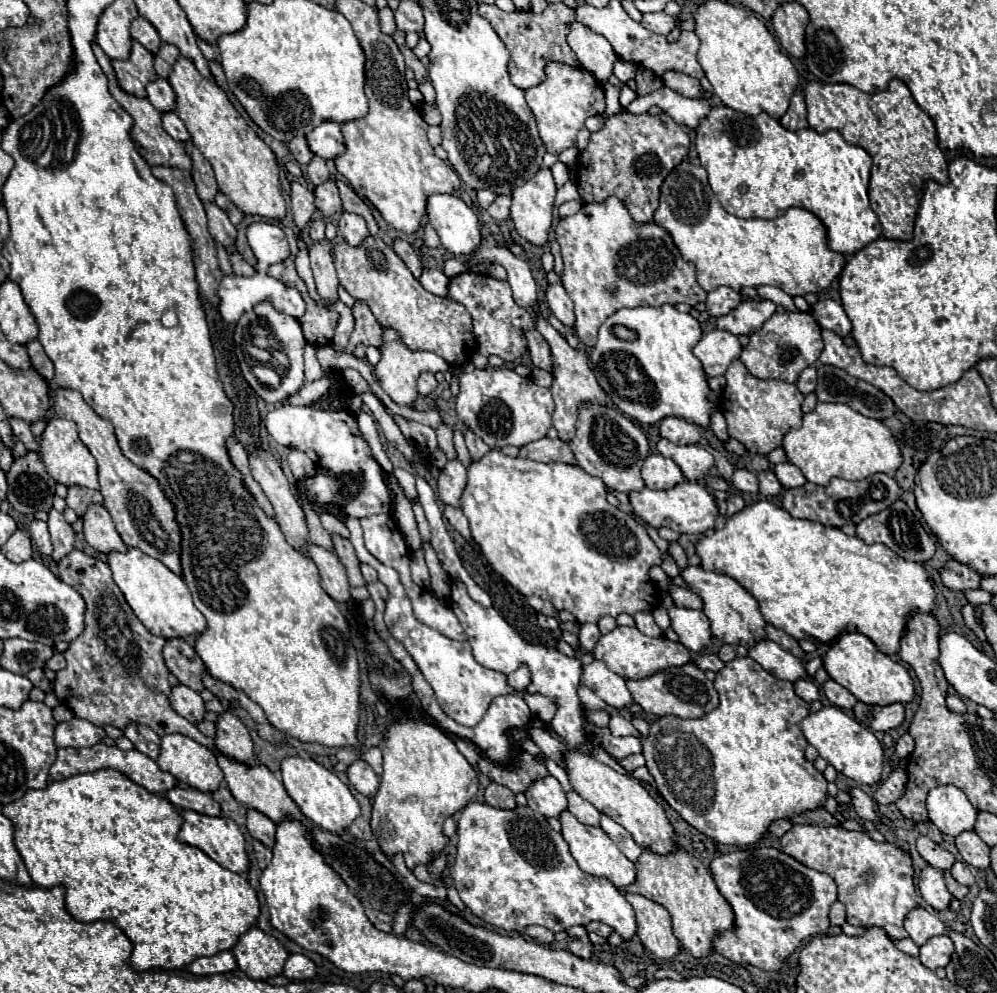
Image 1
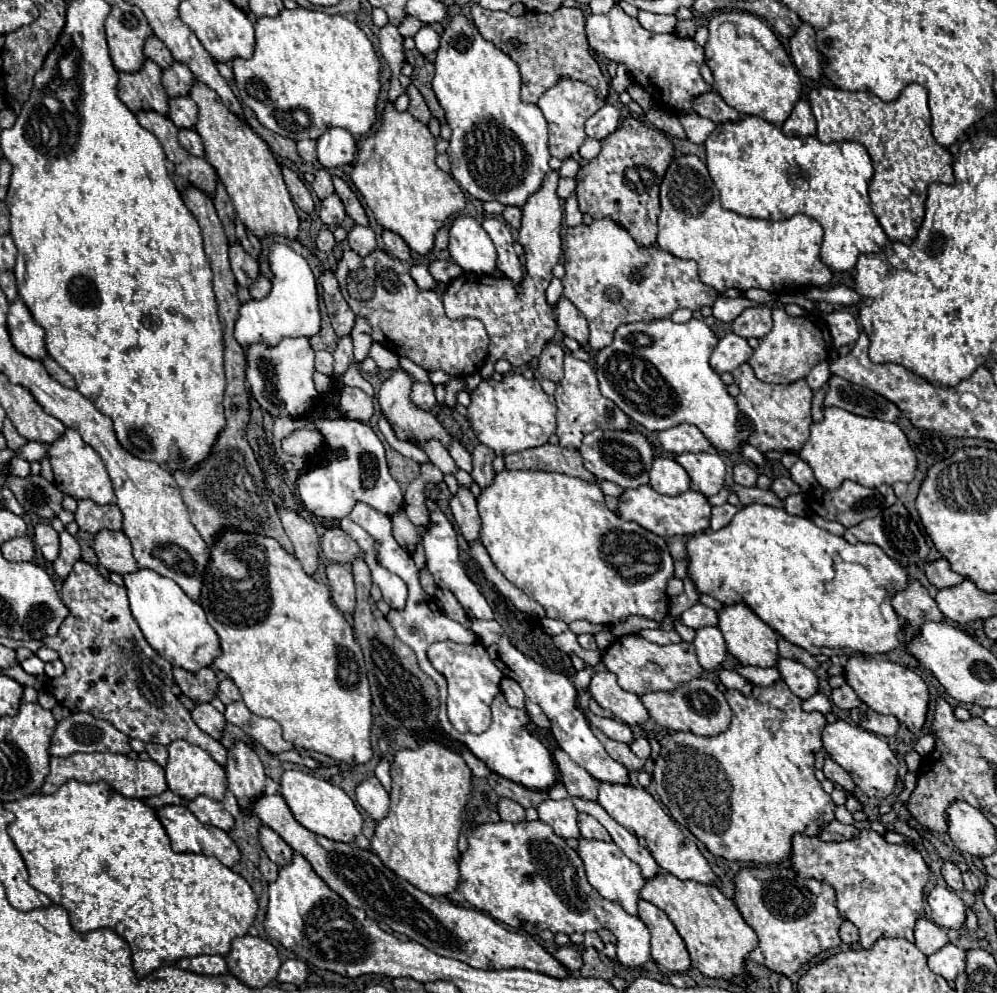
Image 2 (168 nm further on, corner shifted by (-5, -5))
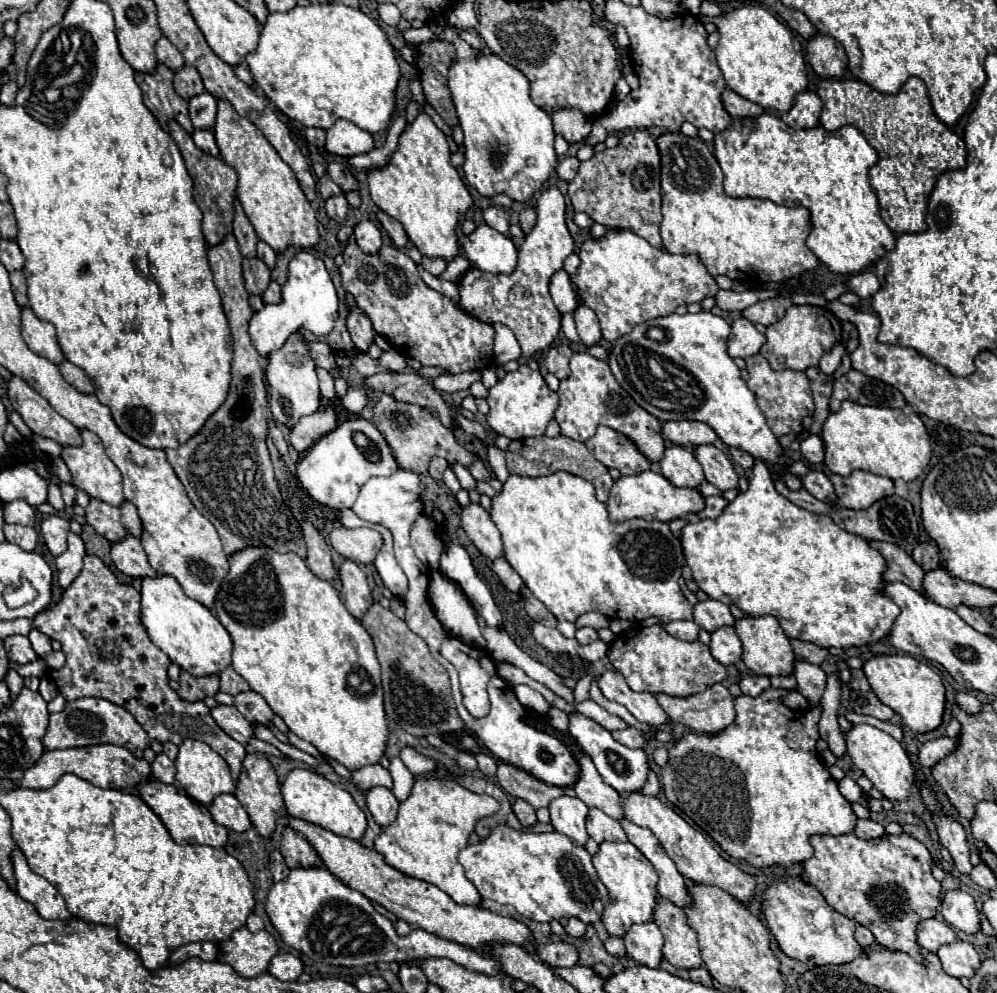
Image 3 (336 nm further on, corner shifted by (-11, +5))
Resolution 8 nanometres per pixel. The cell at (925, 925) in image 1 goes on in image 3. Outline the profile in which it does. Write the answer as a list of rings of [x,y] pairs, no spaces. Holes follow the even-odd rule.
[[[931,917],[931,919],[923,919],[917,925],[917,941],[919,941],[919,945],[923,949],[935,953],[941,945],[955,943],[957,941],[957,933],[955,933],[955,929],[949,923]]]

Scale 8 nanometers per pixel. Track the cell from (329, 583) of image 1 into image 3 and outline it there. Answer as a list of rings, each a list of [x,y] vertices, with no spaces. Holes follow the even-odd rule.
[[[345,559],[339,567],[339,579],[341,579],[343,601],[349,609],[349,613],[355,615],[357,619],[361,619],[365,615],[367,607],[373,603],[365,573],[361,571],[361,567],[355,561]]]

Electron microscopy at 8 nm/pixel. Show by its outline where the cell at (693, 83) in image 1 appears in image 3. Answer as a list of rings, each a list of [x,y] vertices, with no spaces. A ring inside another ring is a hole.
[[[723,89],[723,107],[725,111],[731,115],[731,117],[757,117],[763,113],[763,109],[757,105],[757,103],[751,103],[747,101],[745,97],[737,95],[735,91],[731,89]]]

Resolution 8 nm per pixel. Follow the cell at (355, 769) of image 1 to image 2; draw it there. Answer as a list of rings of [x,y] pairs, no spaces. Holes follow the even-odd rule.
[[[369,777],[357,787],[357,803],[373,821],[381,821],[389,813],[389,793],[377,777]]]

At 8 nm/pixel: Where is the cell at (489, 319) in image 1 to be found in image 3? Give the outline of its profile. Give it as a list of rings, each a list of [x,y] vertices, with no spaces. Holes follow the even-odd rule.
[[[555,185],[545,189],[537,199],[535,209],[537,223],[519,249],[519,263],[513,273],[487,273],[471,267],[461,281],[457,281],[459,307],[479,321],[507,325],[517,337],[525,357],[551,347],[559,335],[561,313],[553,305],[547,287],[551,275],[563,269],[563,259],[573,253],[573,239],[565,225],[565,197],[561,191]]]

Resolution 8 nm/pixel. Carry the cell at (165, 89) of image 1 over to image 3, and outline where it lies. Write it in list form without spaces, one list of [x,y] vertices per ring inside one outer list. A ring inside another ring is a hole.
[[[201,93],[189,99],[189,117],[195,129],[211,129],[215,125],[217,99],[211,93]]]

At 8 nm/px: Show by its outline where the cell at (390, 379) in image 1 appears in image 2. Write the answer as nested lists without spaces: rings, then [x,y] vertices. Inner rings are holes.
[[[399,369],[395,371],[379,389],[379,407],[383,411],[383,415],[387,417],[391,429],[395,431],[397,439],[401,441],[417,441],[417,443],[425,443],[429,439],[437,439],[443,443],[443,447],[449,449],[451,445],[451,435],[441,427],[441,423],[429,413],[429,411],[423,411],[423,409],[415,409],[415,405],[411,405],[411,399],[409,399],[409,393],[411,393],[411,385],[413,385],[413,377]]]

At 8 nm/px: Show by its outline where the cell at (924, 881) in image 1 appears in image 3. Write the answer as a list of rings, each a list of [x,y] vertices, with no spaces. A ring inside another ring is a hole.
[[[951,889],[945,893],[941,915],[949,925],[961,929],[963,933],[977,933],[981,929],[975,899],[961,889]]]

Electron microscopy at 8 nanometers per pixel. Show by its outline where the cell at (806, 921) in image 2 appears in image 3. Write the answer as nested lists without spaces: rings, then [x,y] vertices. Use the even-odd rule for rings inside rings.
[[[783,875],[775,879],[763,893],[761,913],[765,915],[779,949],[787,957],[801,963],[813,959],[815,965],[841,965],[863,953],[861,945],[853,939],[853,929],[857,923],[829,907],[821,891],[803,879],[799,881],[799,877]]]

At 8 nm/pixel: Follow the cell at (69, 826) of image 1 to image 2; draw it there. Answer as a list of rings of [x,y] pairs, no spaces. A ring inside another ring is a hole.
[[[67,781],[63,783],[55,793],[51,795],[27,795],[19,801],[11,801],[3,805],[5,809],[9,809],[15,815],[15,821],[9,823],[7,833],[13,839],[17,851],[21,853],[27,871],[29,871],[29,885],[35,887],[37,891],[45,893],[49,899],[53,899],[55,905],[61,905],[71,919],[71,925],[77,933],[89,933],[95,929],[113,929],[119,937],[123,937],[129,947],[131,947],[131,957],[133,957],[133,969],[137,971],[137,977],[147,977],[149,973],[153,973],[155,969],[163,967],[163,965],[173,965],[175,961],[183,959],[183,957],[197,957],[197,955],[227,955],[227,949],[231,949],[231,941],[235,937],[247,935],[247,929],[251,927],[255,913],[257,913],[257,897],[253,893],[253,889],[249,887],[249,883],[235,871],[231,871],[229,867],[225,867],[219,859],[215,857],[207,857],[207,855],[195,855],[195,853],[175,853],[171,849],[169,837],[161,825],[161,821],[157,819],[157,813],[153,807],[141,803],[139,799],[125,799],[123,795],[115,793],[107,783],[79,783],[79,781]]]

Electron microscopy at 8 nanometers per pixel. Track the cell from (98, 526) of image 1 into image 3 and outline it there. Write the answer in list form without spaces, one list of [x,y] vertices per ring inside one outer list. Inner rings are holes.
[[[127,535],[125,539],[119,539],[117,543],[111,543],[111,559],[119,571],[123,571],[129,577],[155,577],[155,569],[149,565],[147,555],[141,547],[141,541],[133,535]]]

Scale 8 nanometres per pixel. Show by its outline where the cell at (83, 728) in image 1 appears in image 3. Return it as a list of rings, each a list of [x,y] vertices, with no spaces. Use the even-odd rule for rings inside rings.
[[[95,697],[75,699],[75,701],[69,701],[61,713],[49,715],[49,727],[43,737],[43,745],[47,751],[83,747],[83,745],[99,745],[99,743],[113,743],[113,745],[129,749],[135,757],[143,757],[143,751],[149,745],[149,735],[133,719],[129,711],[125,711],[123,707],[107,699],[95,699]]]

